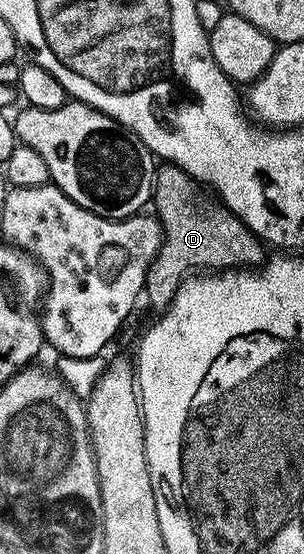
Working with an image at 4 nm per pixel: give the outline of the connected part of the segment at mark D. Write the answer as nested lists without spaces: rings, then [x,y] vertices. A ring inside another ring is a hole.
[[[163,163],[156,168],[151,205],[157,220],[163,226],[163,245],[147,269],[145,301],[158,311],[166,310],[179,284],[196,271],[222,271],[240,267],[259,267],[264,264],[264,242],[251,234],[249,227],[226,208],[218,207],[212,213],[202,213],[199,205],[187,192],[193,186],[192,178],[177,165]]]

